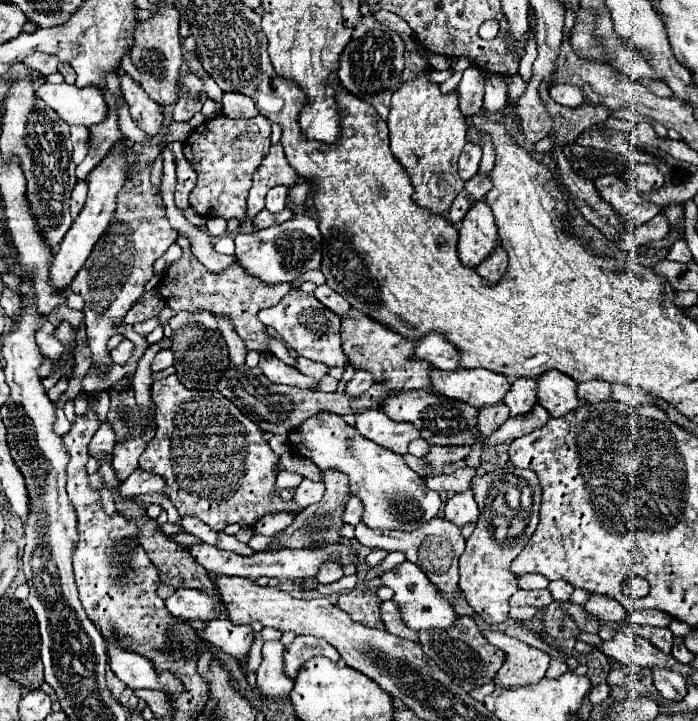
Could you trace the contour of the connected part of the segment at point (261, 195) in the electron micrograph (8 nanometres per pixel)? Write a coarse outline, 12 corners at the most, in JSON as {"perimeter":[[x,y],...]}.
{"perimeter":[[281,143],[253,173],[243,233],[255,231],[253,217],[265,207],[275,185],[291,187],[299,175],[285,159]]}

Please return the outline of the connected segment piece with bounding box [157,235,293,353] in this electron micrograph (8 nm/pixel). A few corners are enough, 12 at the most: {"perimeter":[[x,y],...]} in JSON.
{"perimeter":[[191,253],[163,273],[157,293],[181,311],[233,321],[247,351],[267,353],[257,319],[293,287],[263,285],[237,263],[209,271]]}

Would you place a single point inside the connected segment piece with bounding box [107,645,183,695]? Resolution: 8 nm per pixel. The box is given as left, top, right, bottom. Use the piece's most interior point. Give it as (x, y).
(138, 672)

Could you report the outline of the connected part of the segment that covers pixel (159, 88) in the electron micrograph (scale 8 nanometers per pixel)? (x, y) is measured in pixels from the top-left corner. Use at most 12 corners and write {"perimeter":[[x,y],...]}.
{"perimeter":[[159,13],[135,29],[133,65],[159,105],[177,103],[179,13]]}

